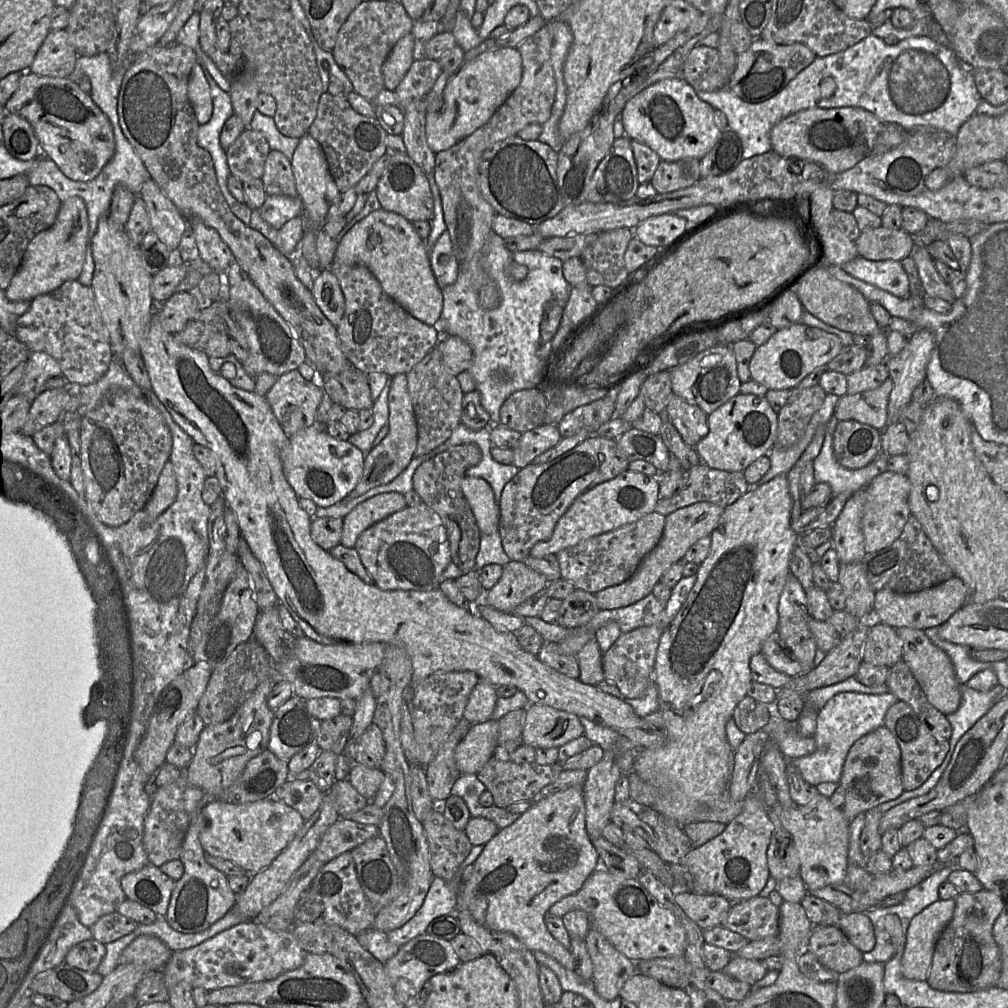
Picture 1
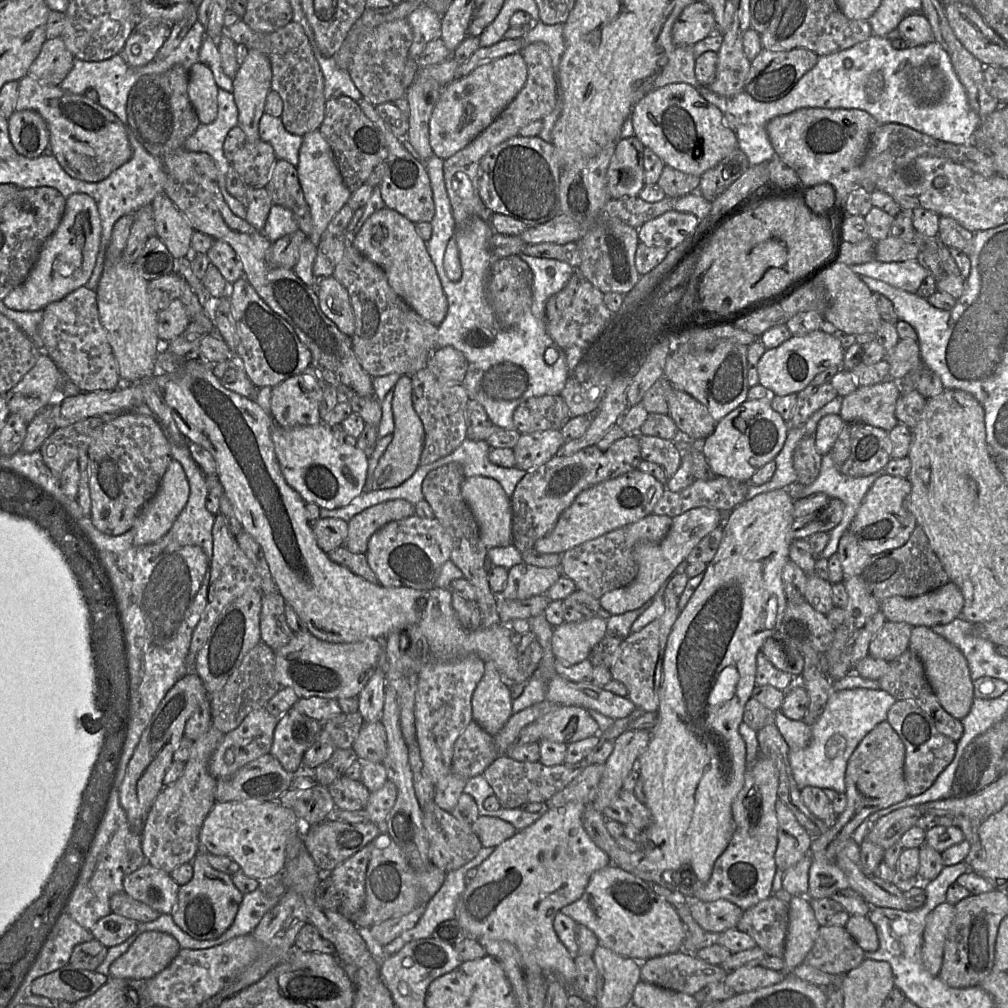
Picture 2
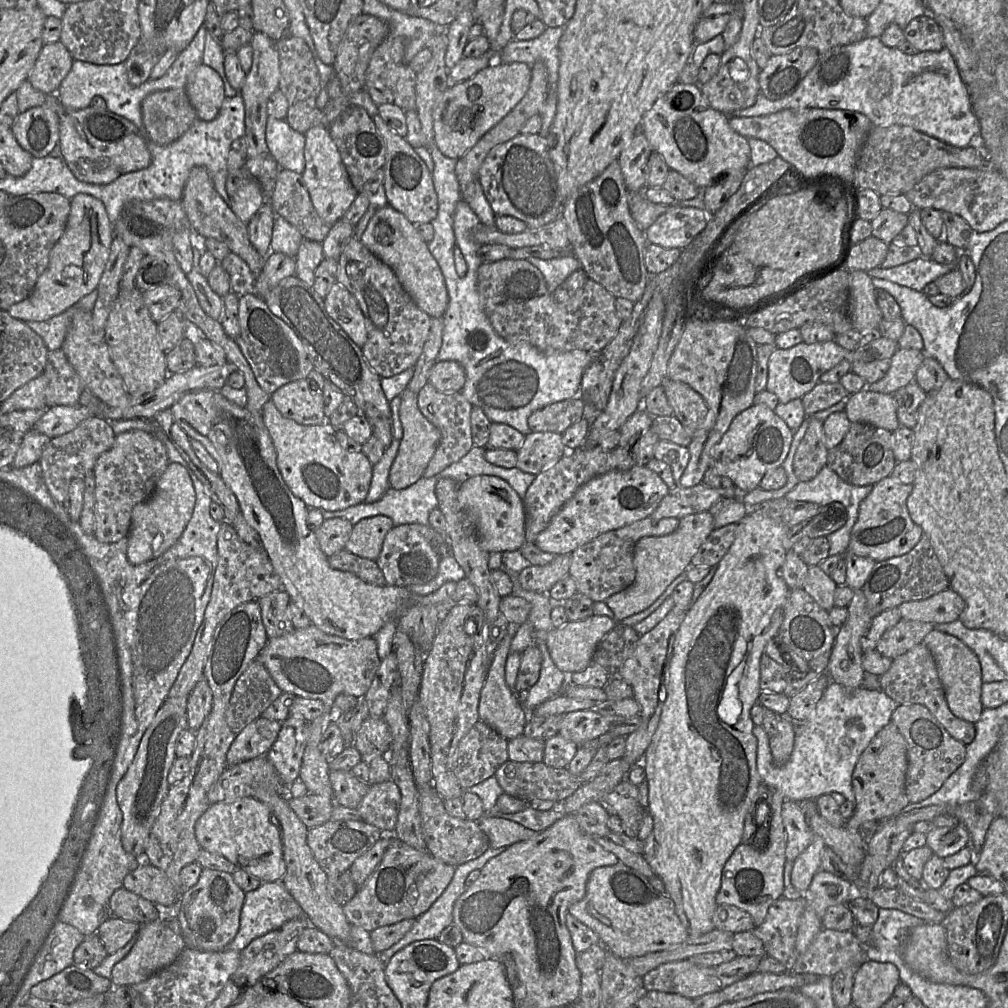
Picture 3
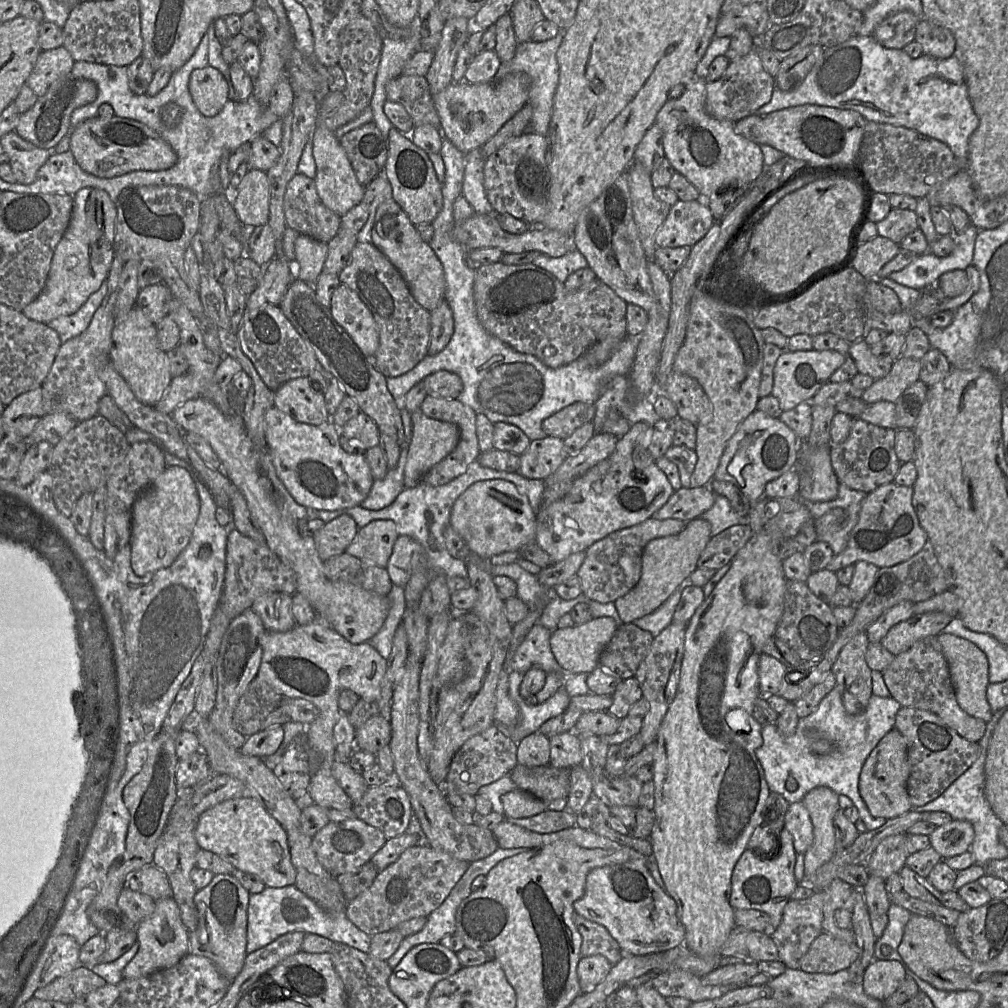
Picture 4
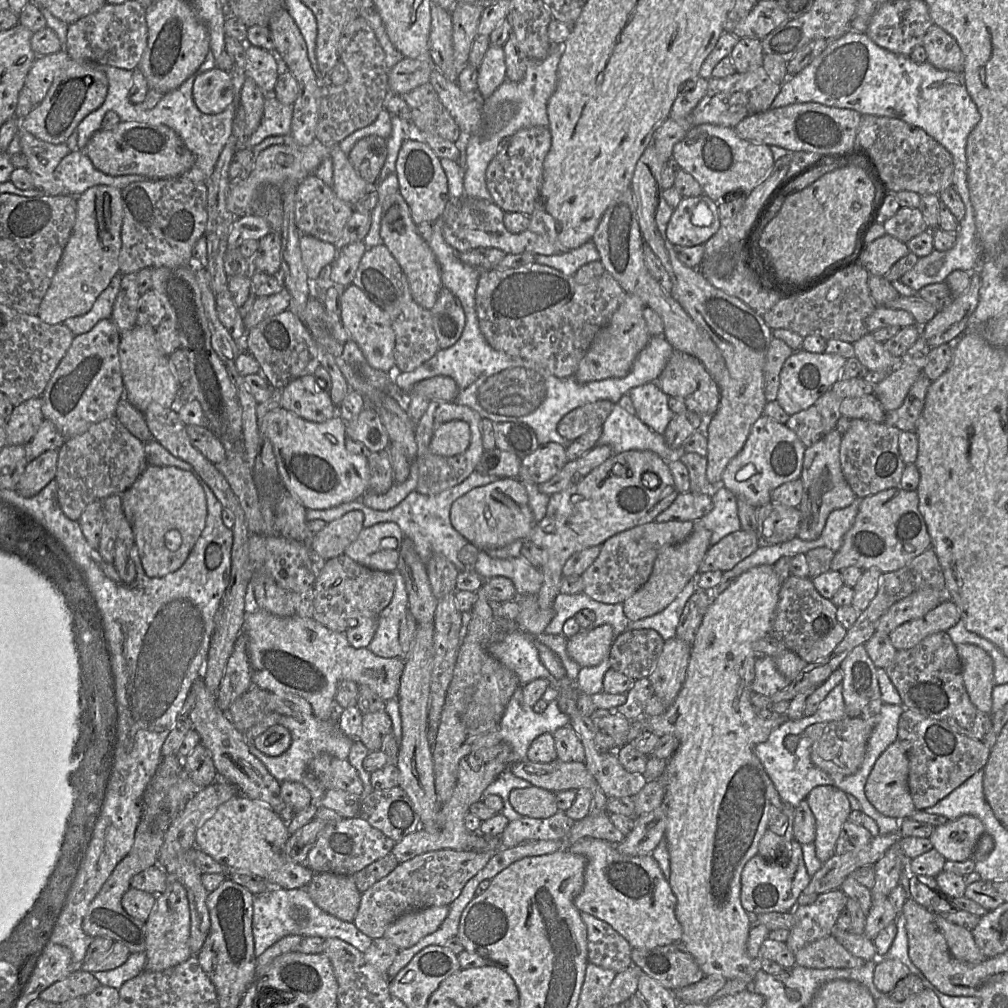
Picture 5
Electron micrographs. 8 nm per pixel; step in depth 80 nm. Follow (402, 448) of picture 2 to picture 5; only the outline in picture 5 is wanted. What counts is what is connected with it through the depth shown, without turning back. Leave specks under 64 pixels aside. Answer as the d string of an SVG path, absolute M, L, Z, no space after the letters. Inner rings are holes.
M453 420L440 425L430 442L432 453L441 456L458 455L466 451L471 441L471 430L465 421Z

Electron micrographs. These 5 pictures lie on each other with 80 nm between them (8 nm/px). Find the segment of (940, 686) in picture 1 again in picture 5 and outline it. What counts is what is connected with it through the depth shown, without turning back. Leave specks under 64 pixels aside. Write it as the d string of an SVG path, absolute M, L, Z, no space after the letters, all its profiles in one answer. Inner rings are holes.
M958 644L956 650L961 662L964 686L971 702L980 711L992 715L995 682L991 657L973 644Z

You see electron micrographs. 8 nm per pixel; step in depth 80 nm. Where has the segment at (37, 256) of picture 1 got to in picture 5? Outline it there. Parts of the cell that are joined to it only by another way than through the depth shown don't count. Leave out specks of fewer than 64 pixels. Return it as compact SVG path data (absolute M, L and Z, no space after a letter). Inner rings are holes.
M93 186L76 197L75 223L36 314L40 320L48 325L63 324L69 318L90 311L98 296L120 273L122 219L122 190L118 188Z

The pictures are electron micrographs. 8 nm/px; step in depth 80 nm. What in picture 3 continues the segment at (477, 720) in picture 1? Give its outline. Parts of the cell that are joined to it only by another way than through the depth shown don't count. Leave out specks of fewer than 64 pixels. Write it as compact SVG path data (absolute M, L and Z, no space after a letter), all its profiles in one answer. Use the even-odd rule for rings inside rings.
M514 627L510 628L510 634L504 637L495 651L488 668L487 677L480 692L478 703L480 721L489 725L493 730L507 740L519 737L523 734L525 724L528 722L528 712L523 708L522 704L517 701L506 682L506 660L511 651L510 645L513 633Z

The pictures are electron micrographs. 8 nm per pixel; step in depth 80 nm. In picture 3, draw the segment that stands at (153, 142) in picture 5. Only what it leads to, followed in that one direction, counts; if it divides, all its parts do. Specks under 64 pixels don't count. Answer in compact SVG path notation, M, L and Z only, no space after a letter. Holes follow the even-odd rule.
M61 105L59 142L61 158L64 159L73 175L80 181L92 184L108 184L119 176L147 168L151 163L149 141L132 122L112 113L108 109L97 110L92 106L70 111Z

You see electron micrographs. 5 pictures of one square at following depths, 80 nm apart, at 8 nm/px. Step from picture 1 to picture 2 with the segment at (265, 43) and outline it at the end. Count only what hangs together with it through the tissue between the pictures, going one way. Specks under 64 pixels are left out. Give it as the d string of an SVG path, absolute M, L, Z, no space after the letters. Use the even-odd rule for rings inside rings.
M240 19L227 29L227 33L235 46L244 44L249 49L259 50L269 59L272 70L271 90L277 92L283 101L280 118L285 129L299 136L319 130L325 117L324 80L301 25L292 20L274 32L261 33L253 31Z

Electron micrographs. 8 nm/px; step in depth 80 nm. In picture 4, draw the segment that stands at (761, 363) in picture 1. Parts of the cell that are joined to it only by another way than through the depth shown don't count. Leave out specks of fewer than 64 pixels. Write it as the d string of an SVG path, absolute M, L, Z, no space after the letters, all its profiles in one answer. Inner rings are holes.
M833 350L783 351L773 370L771 396L775 397L782 411L795 408L809 401L827 382L830 376L844 363L846 356Z

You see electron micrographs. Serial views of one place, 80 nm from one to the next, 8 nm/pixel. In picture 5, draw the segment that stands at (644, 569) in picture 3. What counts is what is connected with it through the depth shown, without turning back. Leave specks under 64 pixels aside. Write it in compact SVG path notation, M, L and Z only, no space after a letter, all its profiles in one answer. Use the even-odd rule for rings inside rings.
M694 528L684 541L668 546L659 553L647 582L622 603L624 614L630 622L659 613L677 597L694 575L699 573L701 562L710 547L710 538L709 530Z

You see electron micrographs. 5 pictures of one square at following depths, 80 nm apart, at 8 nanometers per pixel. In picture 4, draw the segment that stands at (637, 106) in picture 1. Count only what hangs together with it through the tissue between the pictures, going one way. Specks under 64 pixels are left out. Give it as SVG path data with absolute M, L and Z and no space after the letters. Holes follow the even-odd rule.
M694 76L684 81L684 85L681 96L668 99L655 119L663 132L665 158L703 197L727 187L751 184L764 167L760 144L735 133L733 122L717 120L707 114L704 108L705 79Z

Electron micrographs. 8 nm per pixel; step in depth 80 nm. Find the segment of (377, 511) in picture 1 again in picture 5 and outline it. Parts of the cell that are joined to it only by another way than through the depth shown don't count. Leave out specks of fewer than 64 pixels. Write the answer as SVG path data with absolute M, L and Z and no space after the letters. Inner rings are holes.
M379 523L363 528L358 538L346 548L345 555L371 570L387 573L399 570L400 550L381 549L381 542L385 538L396 538L399 545L405 539L396 523Z

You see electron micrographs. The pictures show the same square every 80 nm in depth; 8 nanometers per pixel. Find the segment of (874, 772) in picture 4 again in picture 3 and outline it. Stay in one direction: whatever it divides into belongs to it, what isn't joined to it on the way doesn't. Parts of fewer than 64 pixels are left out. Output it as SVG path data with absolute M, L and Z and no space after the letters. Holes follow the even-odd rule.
M890 722L873 737L856 763L852 774L854 813L844 826L849 830L860 830L866 822L885 821L903 812L909 803L906 795L906 771L906 741L898 728Z

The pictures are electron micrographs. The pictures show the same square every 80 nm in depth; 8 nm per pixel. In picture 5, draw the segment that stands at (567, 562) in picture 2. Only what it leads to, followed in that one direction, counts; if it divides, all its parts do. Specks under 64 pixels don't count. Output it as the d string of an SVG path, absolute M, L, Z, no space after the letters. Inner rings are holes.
M693 521L648 522L608 538L596 560L581 575L583 592L605 604L619 604L632 596L648 580L659 553L684 541L693 531Z

